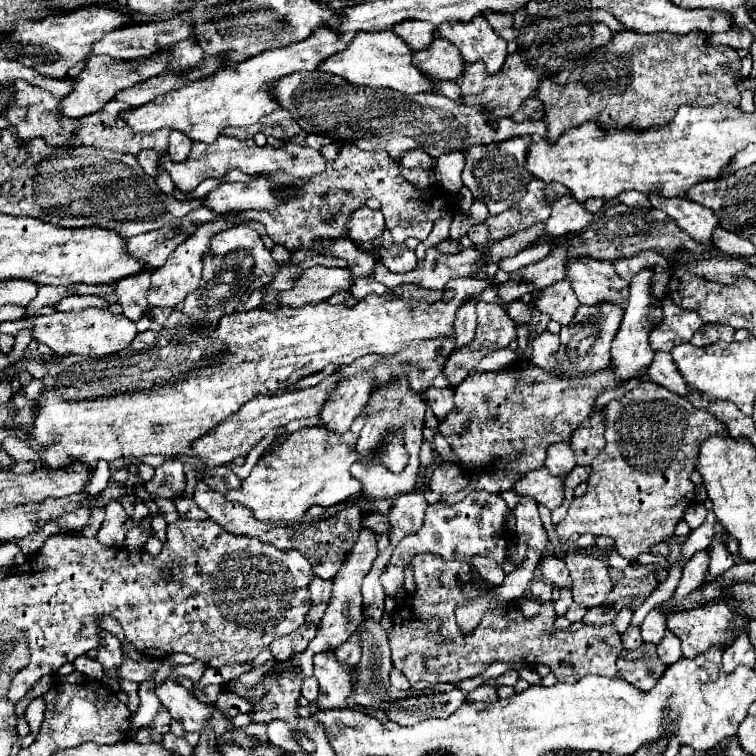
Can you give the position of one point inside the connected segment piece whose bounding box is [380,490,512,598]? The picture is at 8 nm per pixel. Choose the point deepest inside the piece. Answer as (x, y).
(476, 526)

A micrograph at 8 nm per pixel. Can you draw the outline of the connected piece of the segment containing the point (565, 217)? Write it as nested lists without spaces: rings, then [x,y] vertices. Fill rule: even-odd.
[[[564,196],[552,204],[552,214],[546,220],[544,232],[548,238],[560,238],[584,230],[592,220],[592,214],[584,210],[580,202]]]

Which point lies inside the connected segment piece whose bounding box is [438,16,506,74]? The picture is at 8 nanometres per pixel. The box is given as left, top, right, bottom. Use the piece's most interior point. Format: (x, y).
(477, 42)

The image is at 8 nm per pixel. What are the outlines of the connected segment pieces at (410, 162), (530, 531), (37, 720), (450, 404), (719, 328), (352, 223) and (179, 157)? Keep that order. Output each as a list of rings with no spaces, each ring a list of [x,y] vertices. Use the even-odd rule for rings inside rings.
[[[412,150],[412,152],[402,154],[402,164],[404,164],[406,168],[424,168],[424,170],[434,170],[434,168],[436,168],[434,158],[428,156],[428,154],[422,152],[422,150]]]
[[[522,498],[518,506],[514,508],[516,516],[516,536],[528,550],[546,550],[548,548],[548,536],[542,526],[538,504],[532,498]]]
[[[42,696],[34,698],[34,700],[28,704],[28,708],[26,708],[26,720],[28,720],[30,730],[32,730],[34,736],[38,734],[38,728],[40,728],[42,720],[44,720],[44,710],[46,710],[46,702],[44,702]]]
[[[430,388],[426,390],[426,400],[440,422],[454,410],[454,390],[452,388]]]
[[[704,324],[700,330],[696,330],[696,334],[692,336],[690,344],[694,346],[708,346],[714,342],[734,342],[734,328],[726,326],[726,324]]]
[[[358,208],[348,216],[346,238],[356,246],[360,246],[364,242],[380,240],[382,232],[384,232],[384,218],[380,212],[374,212],[368,208]]]
[[[172,132],[170,140],[168,140],[166,154],[170,156],[172,162],[184,162],[190,154],[190,148],[192,148],[192,142],[190,142],[190,138],[186,138],[186,134]]]

